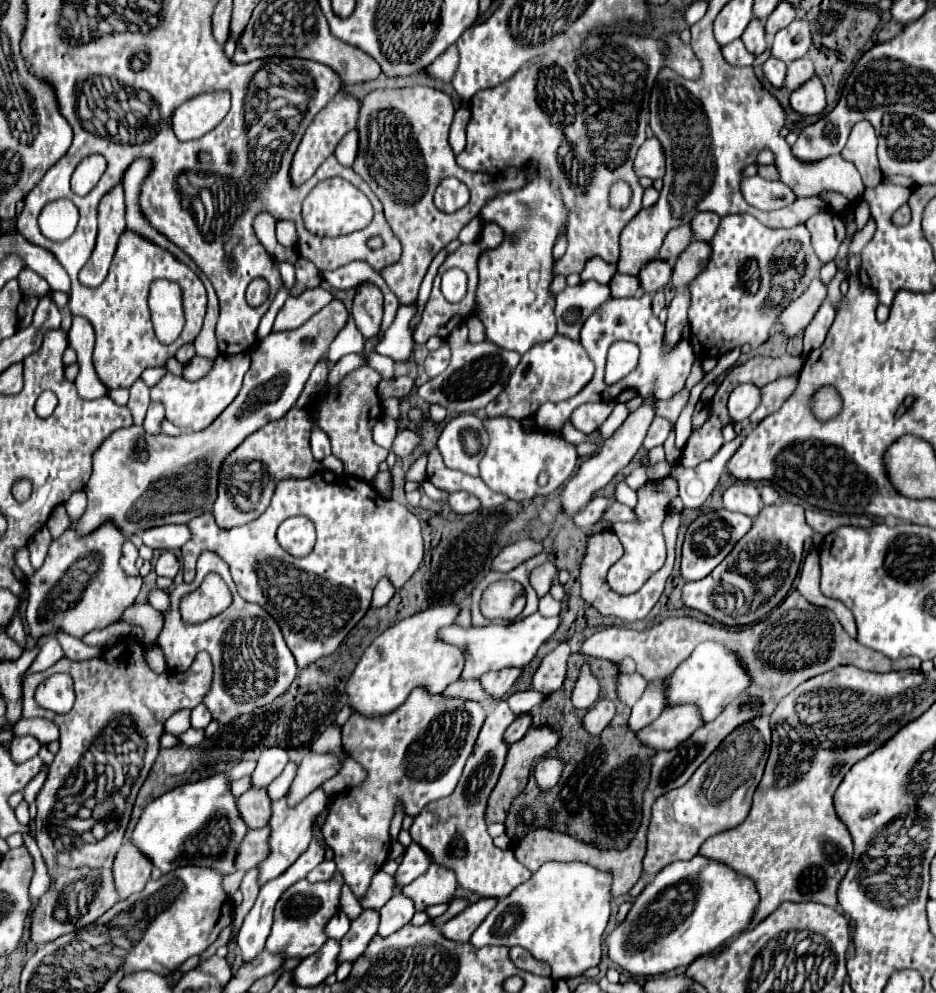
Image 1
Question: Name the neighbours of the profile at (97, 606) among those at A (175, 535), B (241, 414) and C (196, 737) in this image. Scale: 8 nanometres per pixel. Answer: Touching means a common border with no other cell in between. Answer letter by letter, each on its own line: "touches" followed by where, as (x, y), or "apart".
A: apart
B: touches (98, 528)
C: apart

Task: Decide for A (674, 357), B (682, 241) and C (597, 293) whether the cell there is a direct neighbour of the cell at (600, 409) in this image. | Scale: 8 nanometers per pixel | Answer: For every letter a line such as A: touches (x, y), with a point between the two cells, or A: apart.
A: touches (589, 402)
B: apart
C: apart

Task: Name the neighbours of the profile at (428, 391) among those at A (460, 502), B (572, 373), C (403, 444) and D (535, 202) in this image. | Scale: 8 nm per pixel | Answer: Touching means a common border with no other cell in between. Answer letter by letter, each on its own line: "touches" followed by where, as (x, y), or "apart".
A: apart
B: touches (500, 393)
C: apart
D: touches (496, 344)

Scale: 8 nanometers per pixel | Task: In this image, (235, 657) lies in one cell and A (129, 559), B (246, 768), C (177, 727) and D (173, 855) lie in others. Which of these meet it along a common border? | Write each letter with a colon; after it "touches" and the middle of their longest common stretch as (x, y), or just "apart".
A: apart
B: apart
C: apart
D: apart

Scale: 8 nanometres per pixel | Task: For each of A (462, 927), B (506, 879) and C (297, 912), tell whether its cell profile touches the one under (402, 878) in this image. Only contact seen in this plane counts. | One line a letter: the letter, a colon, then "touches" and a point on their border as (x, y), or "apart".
A: apart
B: touches (423, 849)
C: apart

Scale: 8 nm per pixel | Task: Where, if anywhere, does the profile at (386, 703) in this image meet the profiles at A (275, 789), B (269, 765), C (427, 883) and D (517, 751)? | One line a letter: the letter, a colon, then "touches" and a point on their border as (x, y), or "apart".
A: apart
B: apart
C: apart
D: apart

